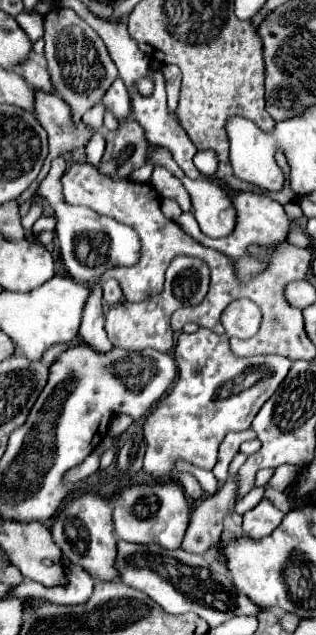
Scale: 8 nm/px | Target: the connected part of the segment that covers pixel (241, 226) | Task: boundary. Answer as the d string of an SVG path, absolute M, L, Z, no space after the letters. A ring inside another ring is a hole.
M234 191L232 195L232 203L236 209L236 229L232 235L228 235L226 239L211 239L202 233L199 225L191 212L183 212L177 223L182 227L184 232L188 233L194 240L198 241L206 247L214 247L216 251L222 251L224 255L228 255L230 259L236 261L236 271L238 271L238 279L240 281L248 281L250 277L254 277L256 273L260 273L264 269L264 263L260 263L254 257L248 257L246 247L256 243L262 247L270 247L278 241L286 241L288 229L292 227L292 223L288 221L284 207L280 203L276 203L274 199L262 195L262 193L254 193L254 191Z

